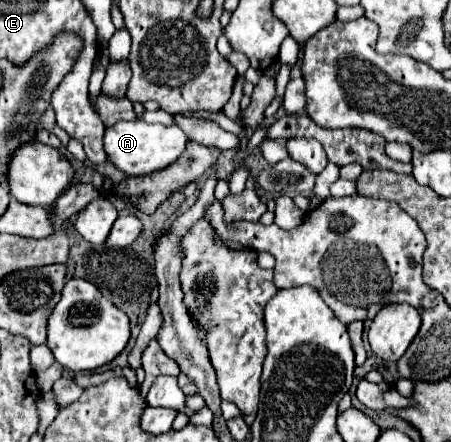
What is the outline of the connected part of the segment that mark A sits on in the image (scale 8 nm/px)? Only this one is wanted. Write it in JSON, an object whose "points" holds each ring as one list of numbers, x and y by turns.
{"points":[[118,121,104,131,104,151,108,155,108,161,126,175,148,175,168,167,182,155,182,151,186,149,186,141,188,137,178,125,164,127,160,123]]}

